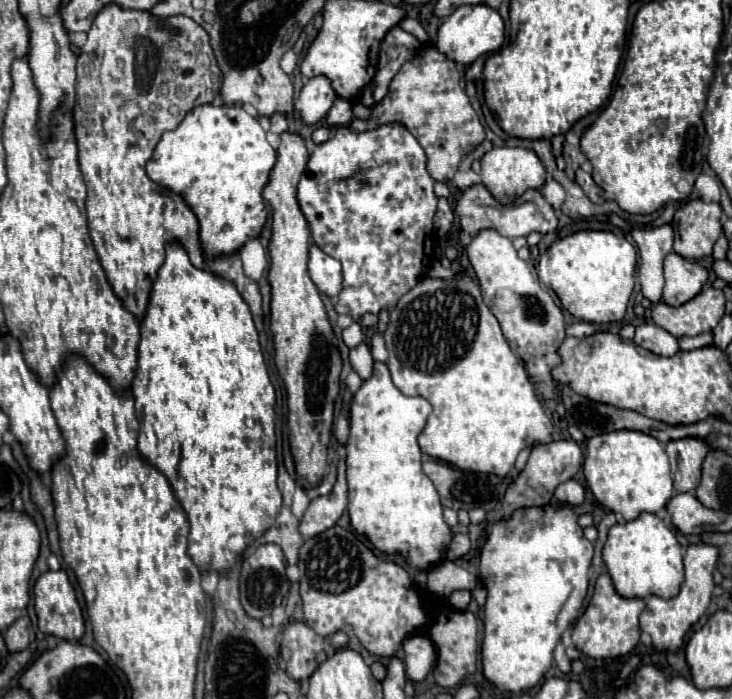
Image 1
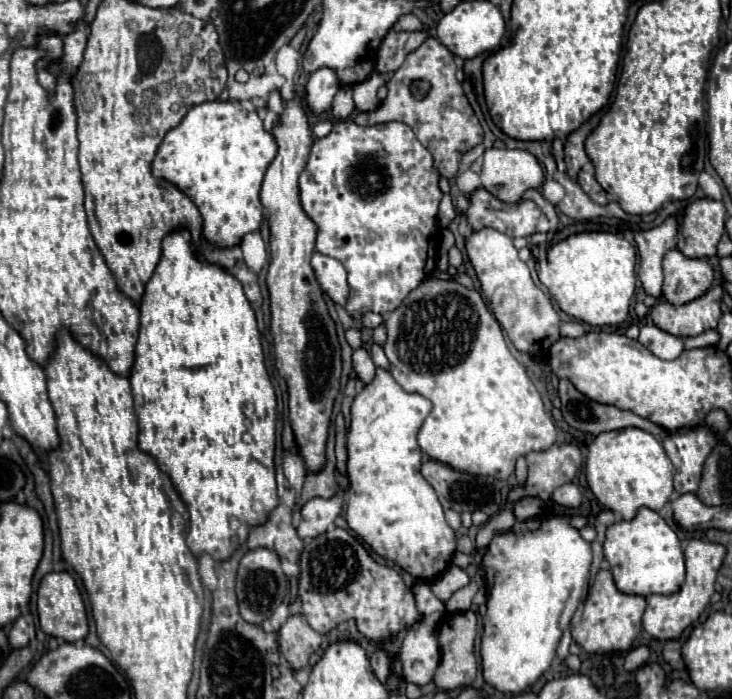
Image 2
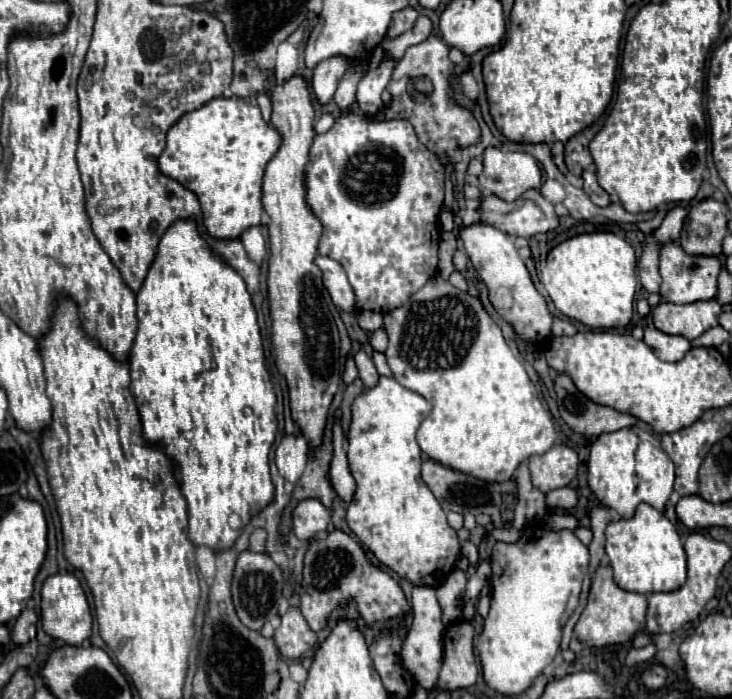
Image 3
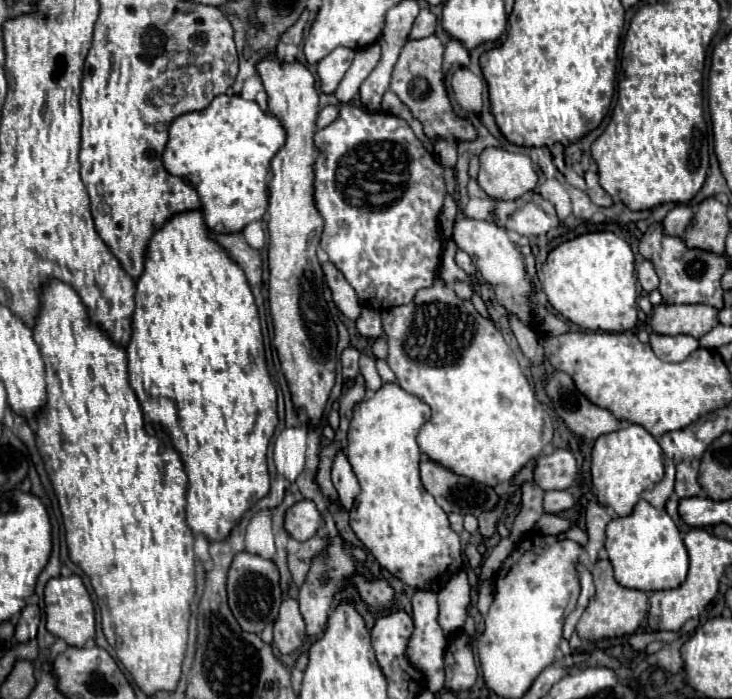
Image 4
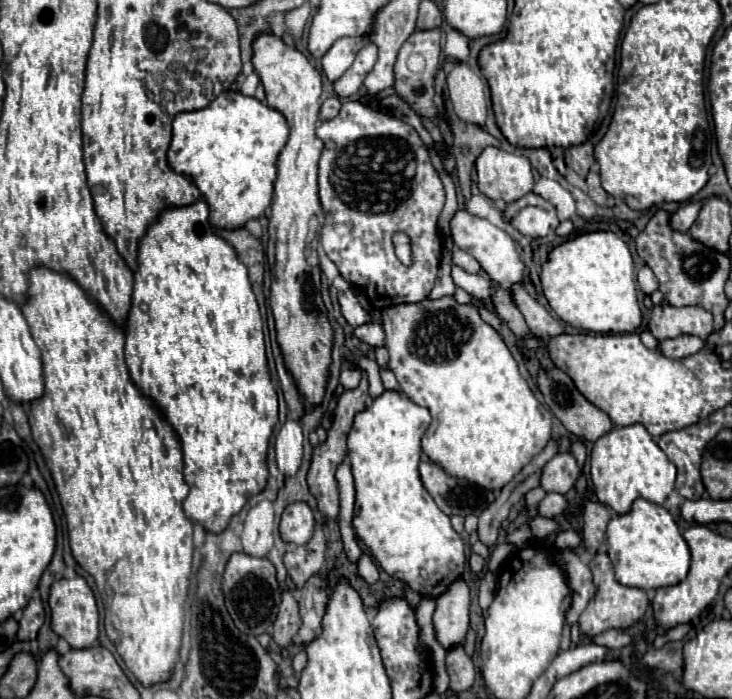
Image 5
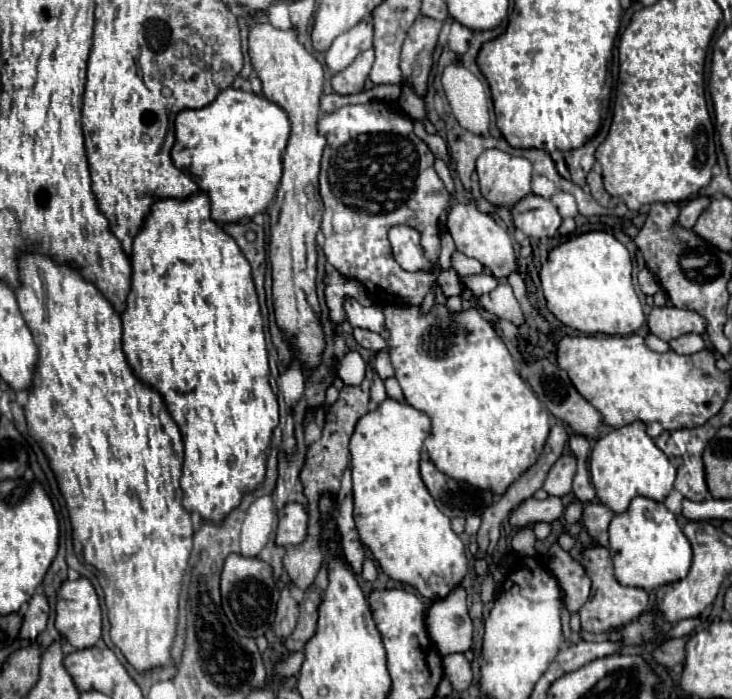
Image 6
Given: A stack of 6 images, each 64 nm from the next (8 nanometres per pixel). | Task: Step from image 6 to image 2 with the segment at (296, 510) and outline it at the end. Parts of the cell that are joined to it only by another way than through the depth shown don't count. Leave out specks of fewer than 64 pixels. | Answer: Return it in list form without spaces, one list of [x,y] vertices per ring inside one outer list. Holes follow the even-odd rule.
[[[338,490],[332,498],[312,498],[302,506],[302,520],[298,524],[300,538],[314,538],[328,530],[338,518],[344,502],[344,490]]]

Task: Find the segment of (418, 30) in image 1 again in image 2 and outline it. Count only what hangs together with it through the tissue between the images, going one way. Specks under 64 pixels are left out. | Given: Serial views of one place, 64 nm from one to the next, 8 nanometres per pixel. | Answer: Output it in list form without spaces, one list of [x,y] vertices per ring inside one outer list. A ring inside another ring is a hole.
[[[404,14],[398,18],[394,30],[422,30],[422,22],[414,14]]]

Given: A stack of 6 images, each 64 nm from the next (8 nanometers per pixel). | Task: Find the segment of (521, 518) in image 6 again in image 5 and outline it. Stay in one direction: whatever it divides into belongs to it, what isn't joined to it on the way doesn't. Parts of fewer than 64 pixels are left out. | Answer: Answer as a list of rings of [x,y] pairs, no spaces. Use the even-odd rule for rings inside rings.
[[[550,492],[550,494],[546,494],[546,498],[540,502],[538,514],[540,514],[540,516],[546,516],[546,518],[554,518],[554,516],[562,514],[564,510],[568,510],[568,500],[566,500],[566,496],[564,496],[564,494]]]

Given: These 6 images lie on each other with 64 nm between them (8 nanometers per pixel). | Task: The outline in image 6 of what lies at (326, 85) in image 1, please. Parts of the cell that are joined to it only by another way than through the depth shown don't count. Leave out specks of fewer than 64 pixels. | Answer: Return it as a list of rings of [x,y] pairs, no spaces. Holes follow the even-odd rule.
[[[372,16],[364,18],[364,22],[360,22],[360,26],[354,26],[352,30],[340,34],[332,46],[326,52],[326,66],[330,68],[330,72],[342,72],[344,68],[348,68],[354,58],[360,54],[360,50],[368,50],[372,48]]]

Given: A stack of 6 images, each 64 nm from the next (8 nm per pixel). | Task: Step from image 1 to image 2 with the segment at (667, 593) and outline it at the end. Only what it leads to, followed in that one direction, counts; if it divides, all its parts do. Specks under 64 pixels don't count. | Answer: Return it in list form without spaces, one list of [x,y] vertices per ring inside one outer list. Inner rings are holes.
[[[640,508],[634,520],[622,520],[608,528],[604,542],[604,556],[610,564],[616,588],[624,594],[674,594],[684,584],[684,554],[676,532],[664,518],[650,510]]]

